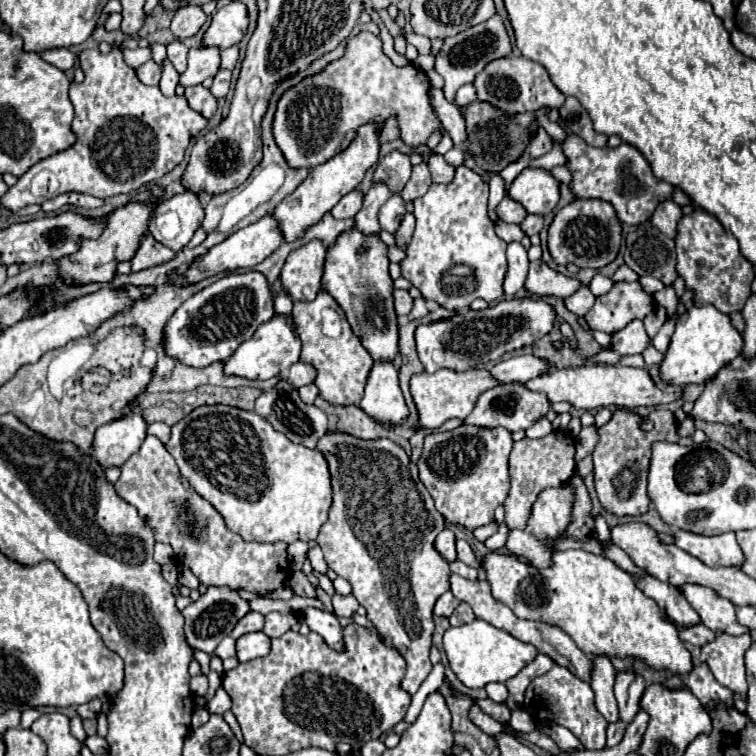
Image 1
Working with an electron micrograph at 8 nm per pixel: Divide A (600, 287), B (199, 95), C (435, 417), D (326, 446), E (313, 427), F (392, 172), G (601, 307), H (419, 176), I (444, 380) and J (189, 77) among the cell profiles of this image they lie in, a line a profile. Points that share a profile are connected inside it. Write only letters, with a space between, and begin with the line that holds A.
A
B
C I
D
E
F
G
H
J

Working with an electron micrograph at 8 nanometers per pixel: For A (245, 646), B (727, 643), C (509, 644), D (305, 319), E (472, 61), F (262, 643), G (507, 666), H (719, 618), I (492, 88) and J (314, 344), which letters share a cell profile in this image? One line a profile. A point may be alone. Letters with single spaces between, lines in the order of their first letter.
A F
B
C G
D J
E
H
I

